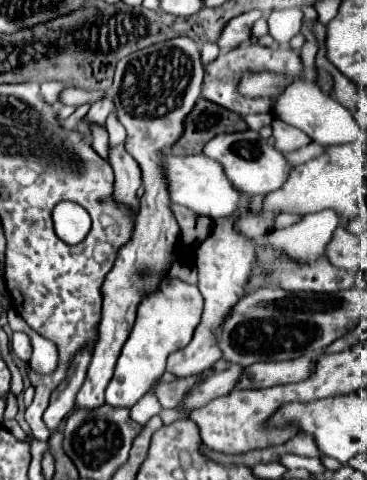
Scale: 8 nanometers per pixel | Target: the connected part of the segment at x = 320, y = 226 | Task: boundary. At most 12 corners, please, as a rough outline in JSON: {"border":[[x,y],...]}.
{"border":[[331,209],[309,213],[297,225],[257,241],[299,261],[315,261],[343,217]]}

